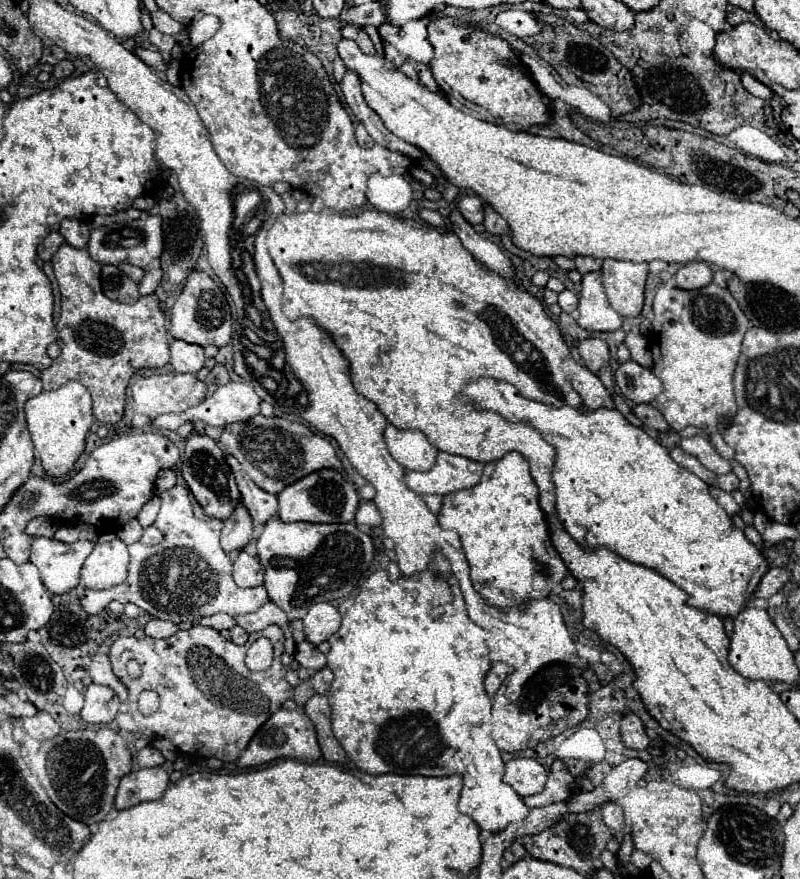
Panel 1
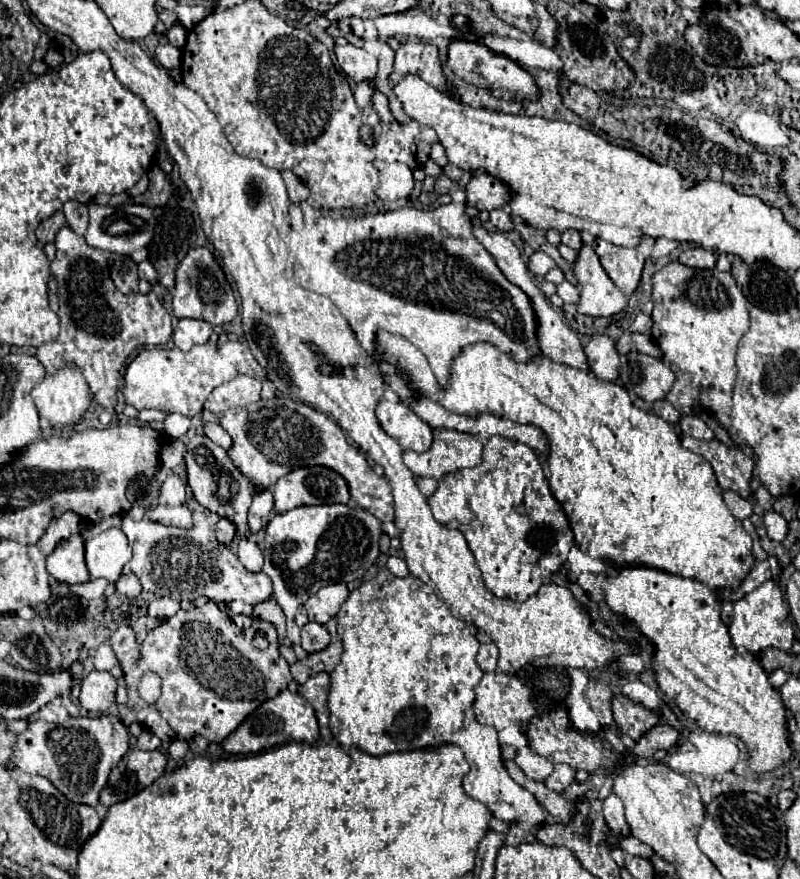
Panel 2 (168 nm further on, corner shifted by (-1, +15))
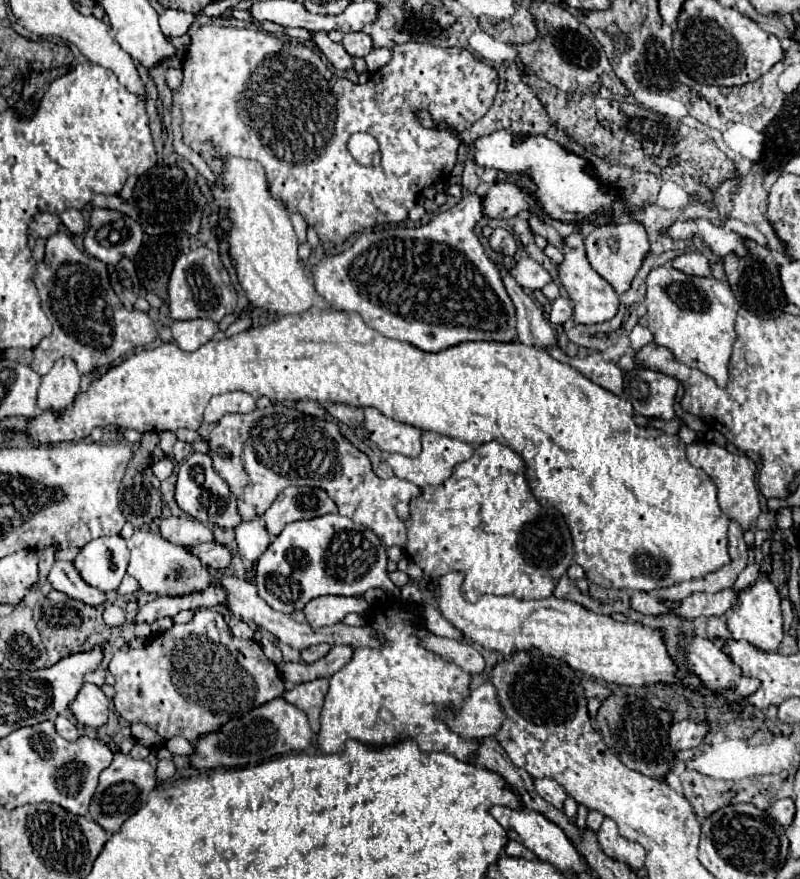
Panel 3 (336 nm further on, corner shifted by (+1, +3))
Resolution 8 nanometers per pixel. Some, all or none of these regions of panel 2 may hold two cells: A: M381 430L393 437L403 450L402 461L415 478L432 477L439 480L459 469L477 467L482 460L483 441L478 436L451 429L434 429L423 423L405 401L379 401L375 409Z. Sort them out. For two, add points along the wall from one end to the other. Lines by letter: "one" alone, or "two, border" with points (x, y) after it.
A: two, border (432, 430), (432, 440), (424, 451), (420, 453), (415, 450), (403, 450)

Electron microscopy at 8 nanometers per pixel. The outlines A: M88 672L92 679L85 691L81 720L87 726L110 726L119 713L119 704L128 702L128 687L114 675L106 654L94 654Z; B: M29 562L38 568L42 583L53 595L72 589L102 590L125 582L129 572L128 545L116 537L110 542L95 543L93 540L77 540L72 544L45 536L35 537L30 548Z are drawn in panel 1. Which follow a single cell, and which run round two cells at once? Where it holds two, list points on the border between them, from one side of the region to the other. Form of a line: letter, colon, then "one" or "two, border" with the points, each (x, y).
A: two, border (91, 683), (107, 685), (121, 701)
B: two, border (95, 543), (81, 565), (80, 585)

